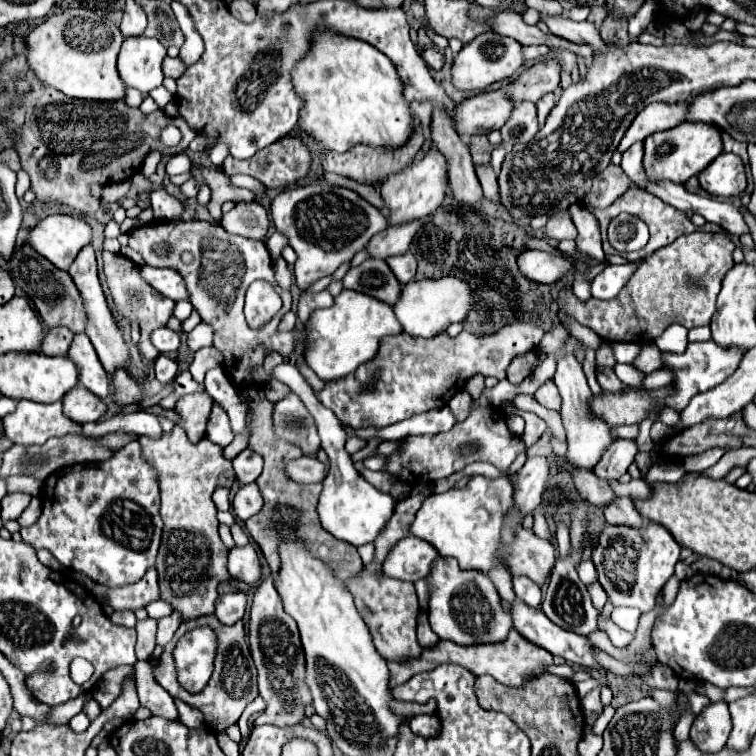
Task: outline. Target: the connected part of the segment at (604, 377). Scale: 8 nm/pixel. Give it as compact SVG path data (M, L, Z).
M598 369L596 371L596 377L598 377L598 383L604 391L608 393L622 393L626 389L626 385L614 375L614 369Z

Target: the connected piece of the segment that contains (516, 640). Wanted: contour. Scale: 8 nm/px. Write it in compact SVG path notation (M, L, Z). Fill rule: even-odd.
M512 629L508 639L502 641L502 643L496 643L496 645L490 643L490 645L462 647L462 645L454 645L450 641L440 641L434 649L424 649L418 659L410 659L406 663L388 661L388 667L390 667L390 673L392 673L390 685L396 687L396 685L408 681L412 675L428 671L428 669L434 669L436 665L442 665L442 663L458 663L458 665L466 667L468 671L472 671L474 675L492 675L498 683L508 685L508 687L522 687L522 685L526 685L526 681L532 681L534 677L546 673L546 669L550 665L554 665L552 655L546 649L542 649L538 645L532 645L530 641L522 639L520 633L516 633Z

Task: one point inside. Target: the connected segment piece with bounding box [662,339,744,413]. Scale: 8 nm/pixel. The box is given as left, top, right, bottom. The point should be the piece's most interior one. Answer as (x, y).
(702, 366)

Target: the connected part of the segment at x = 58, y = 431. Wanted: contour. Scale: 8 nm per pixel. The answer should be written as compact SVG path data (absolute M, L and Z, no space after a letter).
M18 401L16 411L6 415L2 421L6 437L12 443L22 443L22 445L42 445L50 437L82 433L80 425L64 415L60 401L54 405Z

